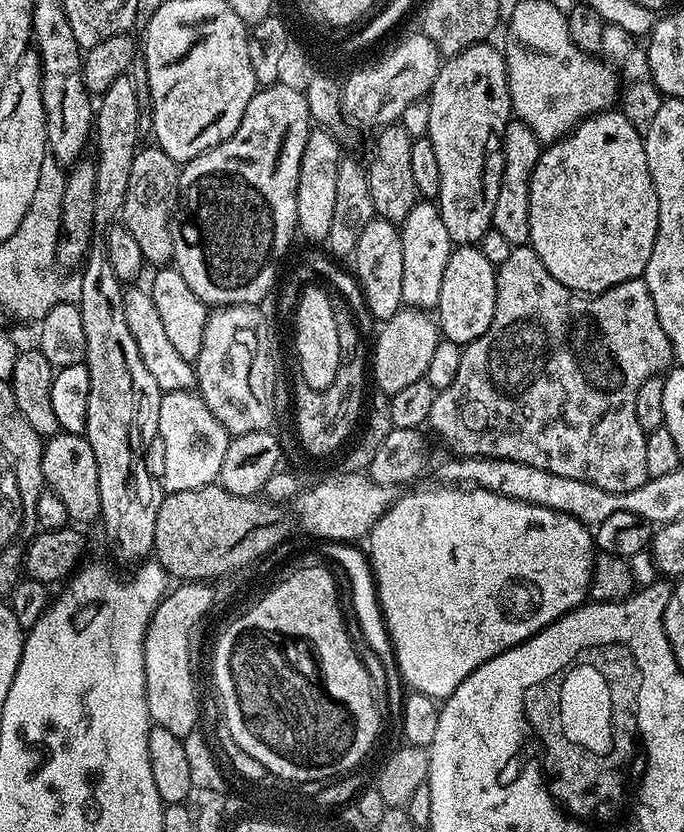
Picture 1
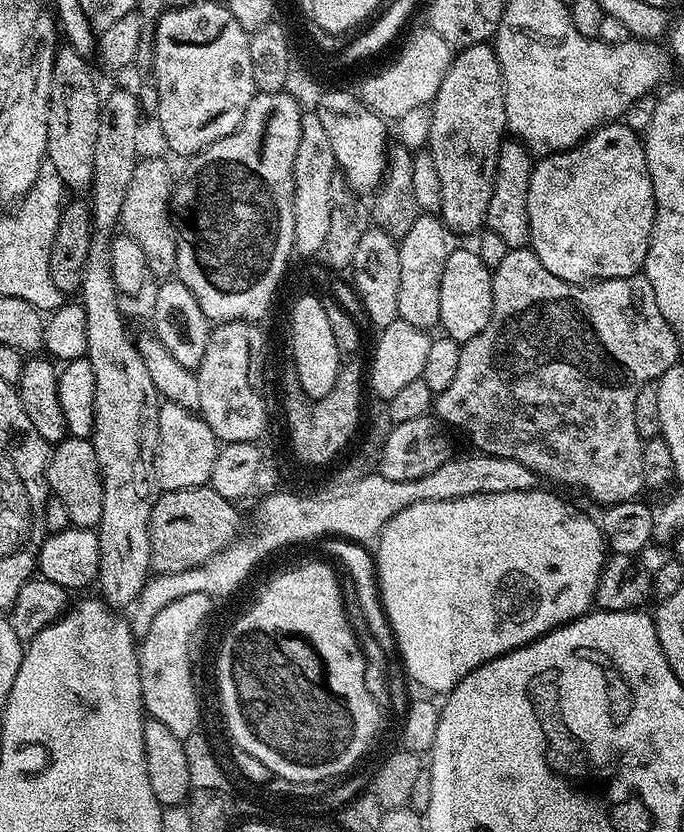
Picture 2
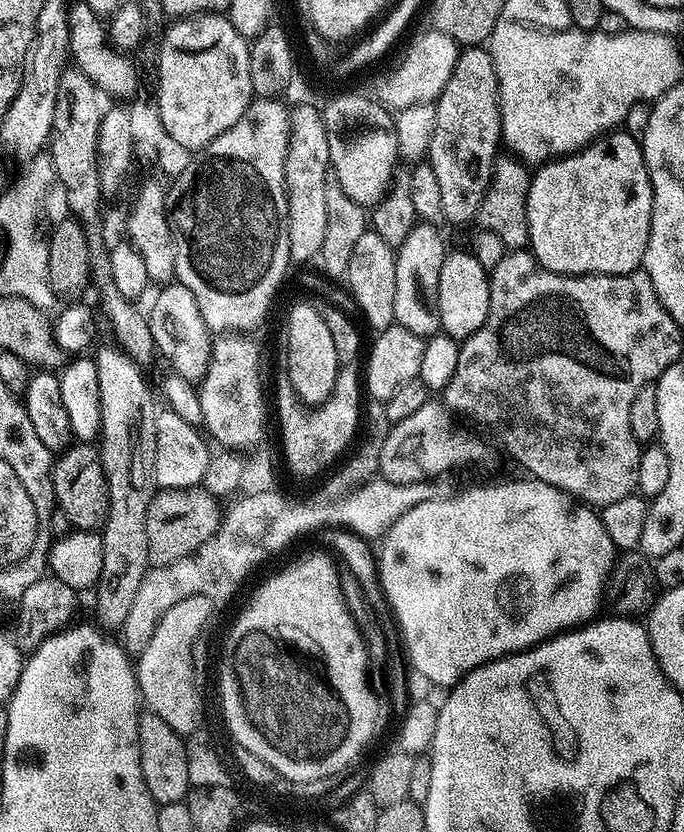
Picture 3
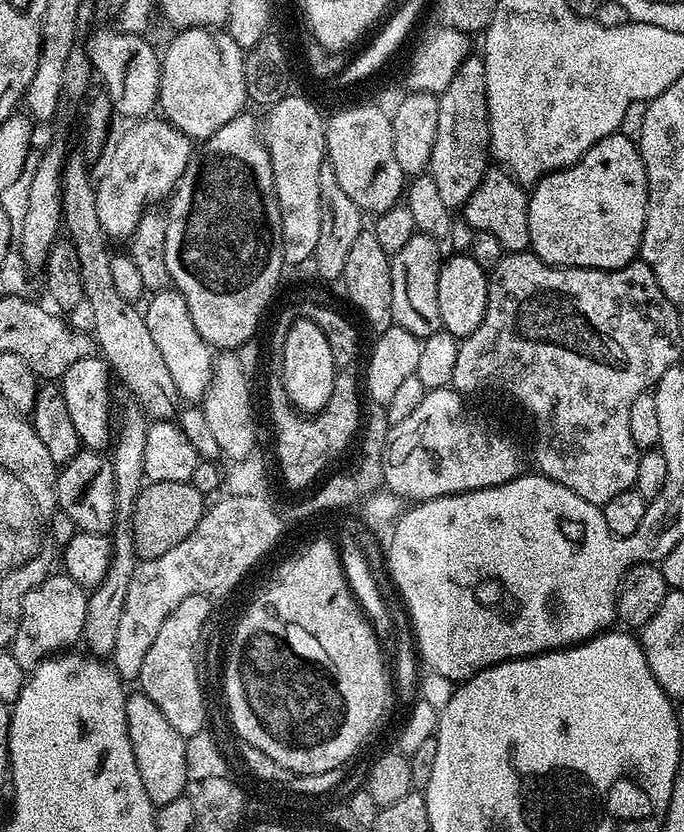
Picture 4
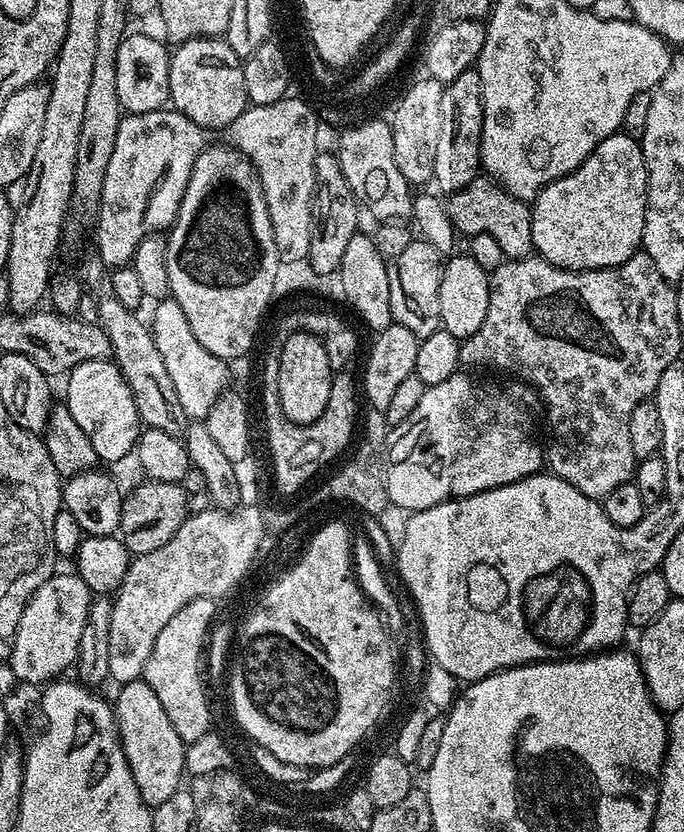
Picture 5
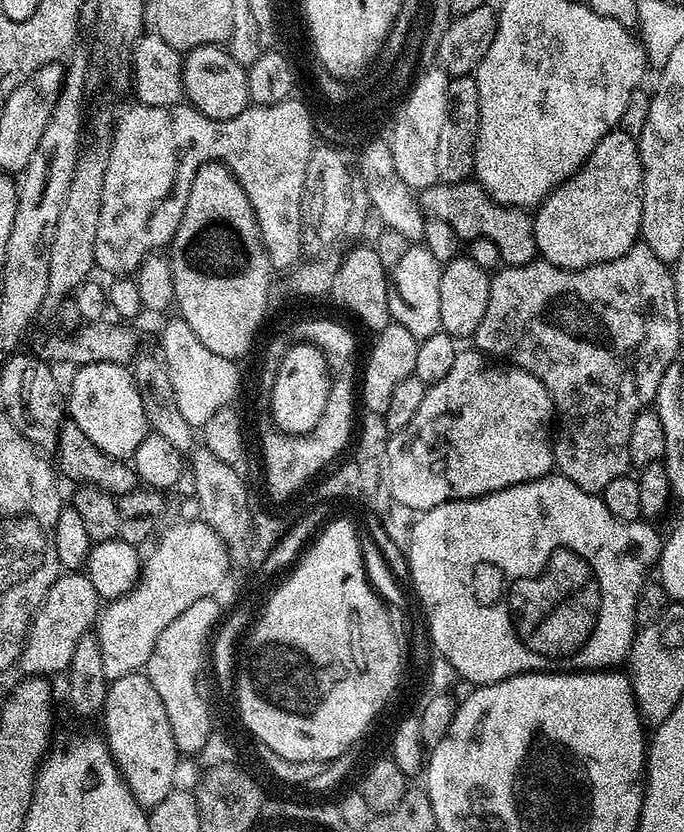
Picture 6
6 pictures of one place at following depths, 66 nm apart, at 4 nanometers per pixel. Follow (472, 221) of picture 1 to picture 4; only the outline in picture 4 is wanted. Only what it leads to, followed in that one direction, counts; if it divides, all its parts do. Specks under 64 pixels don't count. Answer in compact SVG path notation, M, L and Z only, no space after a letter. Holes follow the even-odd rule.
M469 54L462 66L458 66L454 78L450 78L450 86L439 93L438 99L438 134L434 138L430 174L438 186L442 202L446 202L450 209L460 210L470 194L478 190L478 182L482 182L490 167L486 66L483 59Z

